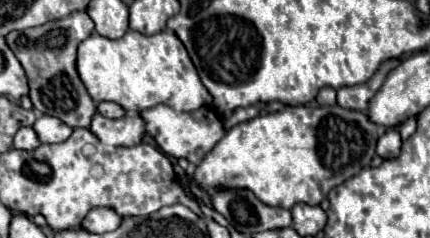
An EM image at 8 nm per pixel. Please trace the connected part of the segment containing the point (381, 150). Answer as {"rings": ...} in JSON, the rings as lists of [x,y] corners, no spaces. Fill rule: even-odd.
{"rings":[[[397,129],[385,131],[377,141],[377,155],[383,159],[393,159],[401,151],[401,135]]]}

